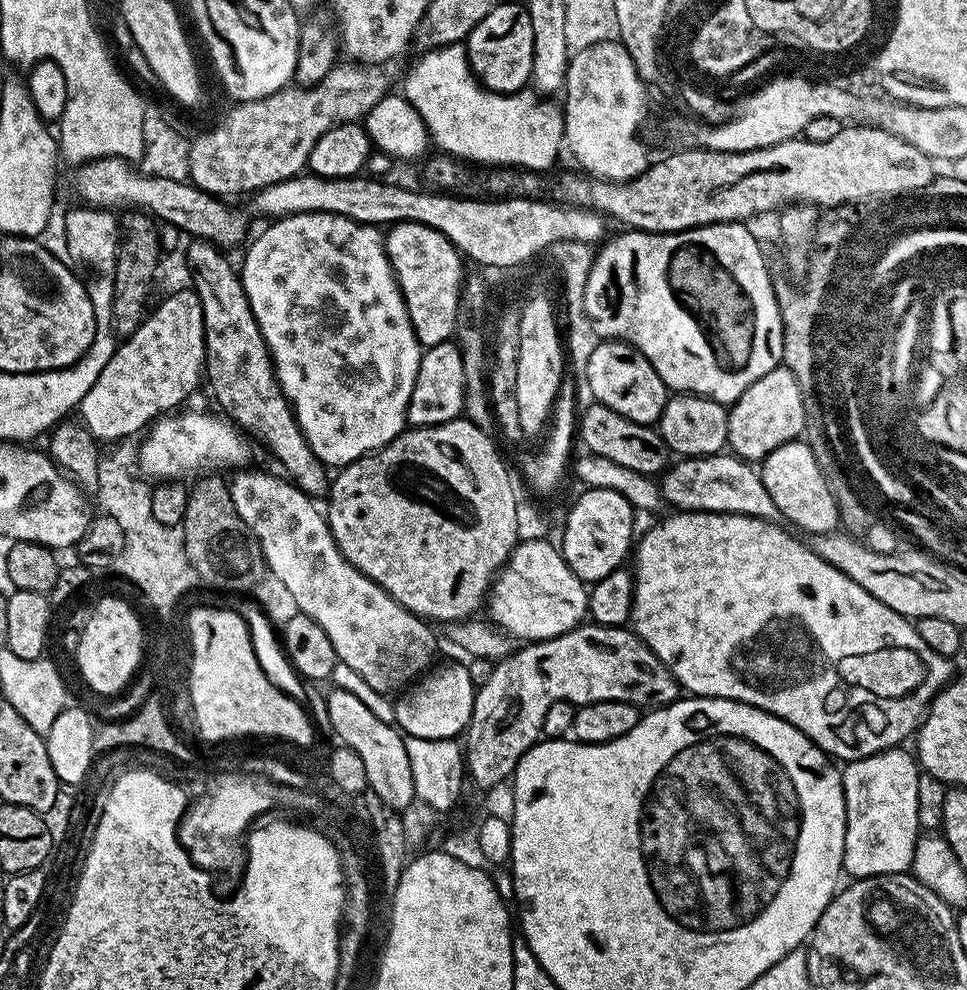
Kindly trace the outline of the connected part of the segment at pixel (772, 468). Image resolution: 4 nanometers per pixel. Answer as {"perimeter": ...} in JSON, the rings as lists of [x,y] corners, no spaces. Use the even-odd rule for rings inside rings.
{"perimeter":[[[803,439],[791,440],[788,444],[778,446],[778,450],[763,460],[759,474],[770,498],[774,498],[774,506],[778,506],[780,516],[788,519],[787,523],[793,529],[801,528],[807,534],[837,531],[840,520],[834,494],[810,446]]]}

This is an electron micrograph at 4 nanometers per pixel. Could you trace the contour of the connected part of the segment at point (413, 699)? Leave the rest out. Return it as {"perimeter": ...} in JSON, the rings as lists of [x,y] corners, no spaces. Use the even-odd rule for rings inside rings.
{"perimeter":[[[463,663],[433,667],[395,697],[395,727],[404,736],[451,740],[454,736],[452,720],[467,721],[472,711],[473,695],[474,685]]]}

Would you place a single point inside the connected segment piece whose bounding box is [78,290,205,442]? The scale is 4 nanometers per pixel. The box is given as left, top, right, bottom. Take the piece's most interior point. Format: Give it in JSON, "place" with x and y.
{"place":[153,371]}

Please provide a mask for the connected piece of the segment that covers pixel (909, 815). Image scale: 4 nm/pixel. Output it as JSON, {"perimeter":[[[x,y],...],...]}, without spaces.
{"perimeter":[[[903,747],[885,748],[884,751],[867,756],[861,760],[849,760],[843,765],[840,781],[844,787],[844,805],[846,806],[846,838],[844,839],[844,866],[843,871],[849,872],[849,877],[863,878],[865,876],[885,876],[895,872],[907,873],[912,867],[916,842],[922,835],[922,827],[919,824],[919,804],[918,804],[918,780],[922,769],[911,751],[903,752]]]}

